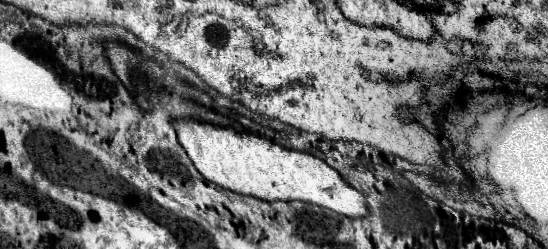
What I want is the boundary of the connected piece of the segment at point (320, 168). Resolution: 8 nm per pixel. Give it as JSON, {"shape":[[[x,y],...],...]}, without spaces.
{"shape":[[[174,118],[172,128],[178,142],[184,146],[196,170],[212,184],[218,184],[236,194],[254,196],[260,200],[300,200],[332,208],[348,218],[362,218],[368,214],[364,196],[348,186],[342,176],[330,168],[324,160],[300,152],[288,150],[276,142],[270,142],[252,132],[236,132],[232,128],[214,126],[196,118]]]}

